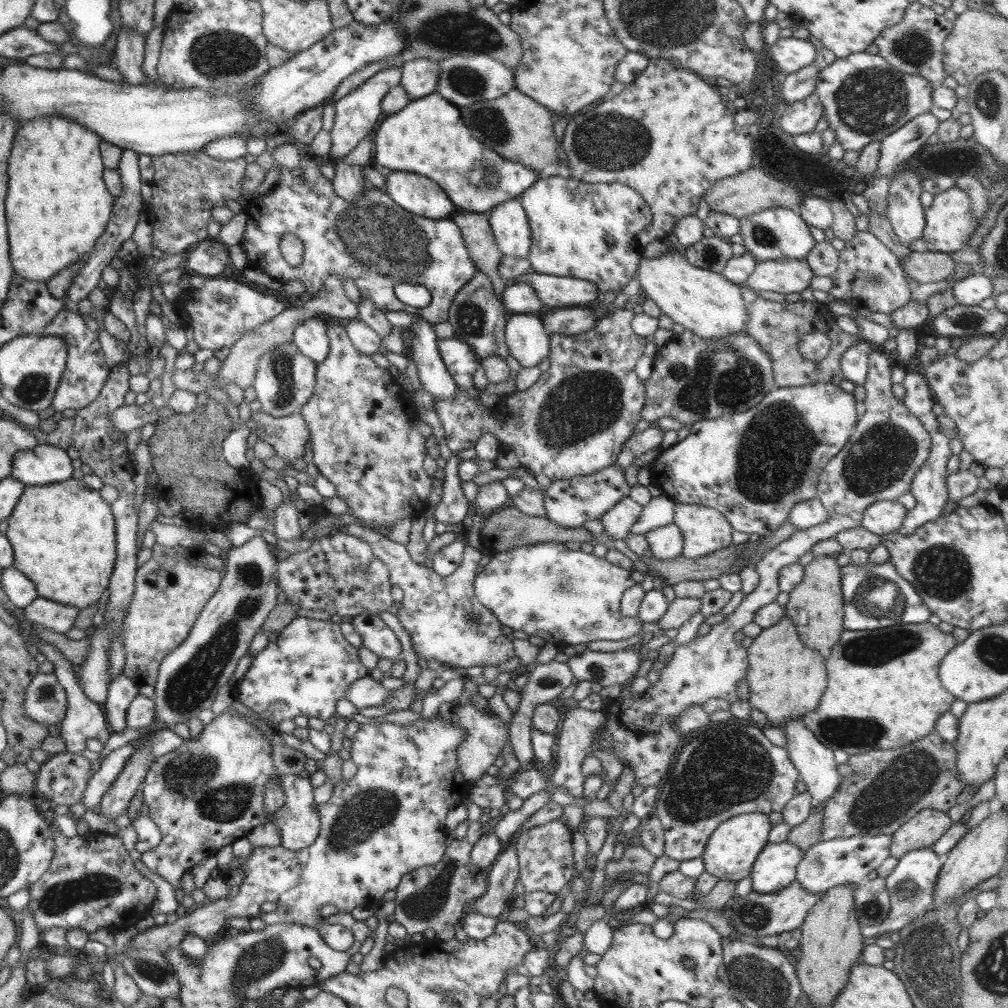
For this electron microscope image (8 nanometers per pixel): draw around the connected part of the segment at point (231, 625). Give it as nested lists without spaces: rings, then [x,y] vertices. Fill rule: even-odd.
[[[254,537],[249,542],[246,542],[242,546],[232,547],[228,553],[224,554],[225,557],[225,571],[223,572],[222,581],[218,591],[210,597],[210,600],[204,605],[204,608],[200,611],[199,617],[190,629],[188,636],[180,647],[176,648],[173,652],[170,652],[163,660],[159,666],[159,673],[157,676],[157,681],[155,682],[153,701],[155,702],[155,720],[160,720],[165,724],[165,726],[170,727],[171,725],[178,724],[178,722],[186,723],[190,718],[198,716],[202,710],[210,709],[212,703],[214,702],[216,695],[218,694],[218,689],[222,686],[232,684],[232,676],[236,665],[238,665],[239,660],[246,655],[248,652],[254,635],[261,630],[261,626],[270,614],[270,611],[278,605],[278,595],[280,594],[280,586],[278,581],[276,581],[276,568],[278,568],[278,557],[273,550],[270,550],[269,544],[265,542],[263,537]]]

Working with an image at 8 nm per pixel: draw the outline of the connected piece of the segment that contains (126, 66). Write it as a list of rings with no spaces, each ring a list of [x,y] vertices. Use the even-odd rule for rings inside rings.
[[[120,29],[116,36],[116,49],[114,66],[122,74],[128,86],[146,86],[148,77],[144,73],[145,40],[138,32]]]

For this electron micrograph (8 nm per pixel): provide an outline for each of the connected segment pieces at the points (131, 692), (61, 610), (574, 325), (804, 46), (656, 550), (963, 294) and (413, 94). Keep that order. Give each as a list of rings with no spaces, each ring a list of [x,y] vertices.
[[[124,673],[111,680],[104,712],[112,732],[122,732],[127,727],[125,722],[128,707],[138,695],[139,684],[130,680]]]
[[[36,597],[23,608],[24,616],[36,624],[42,624],[54,632],[66,634],[75,623],[79,609],[75,606],[64,606],[52,600]]]
[[[577,306],[552,310],[542,320],[549,334],[566,333],[567,335],[574,335],[592,330],[597,318],[592,310]]]
[[[780,38],[770,47],[770,54],[782,75],[792,74],[800,68],[814,65],[817,50],[810,40],[798,38]]]
[[[676,524],[654,528],[645,536],[649,544],[648,553],[656,560],[670,562],[683,554],[683,535]]]
[[[980,273],[969,274],[967,277],[956,281],[952,289],[957,304],[964,306],[976,306],[982,300],[994,296],[991,279]]]
[[[408,57],[402,63],[401,84],[408,100],[423,98],[436,91],[438,84],[438,64],[427,59]]]

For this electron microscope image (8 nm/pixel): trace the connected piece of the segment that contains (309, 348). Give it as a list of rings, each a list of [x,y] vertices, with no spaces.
[[[317,317],[303,320],[295,326],[291,340],[304,356],[311,358],[316,364],[325,359],[330,348],[327,325]]]

